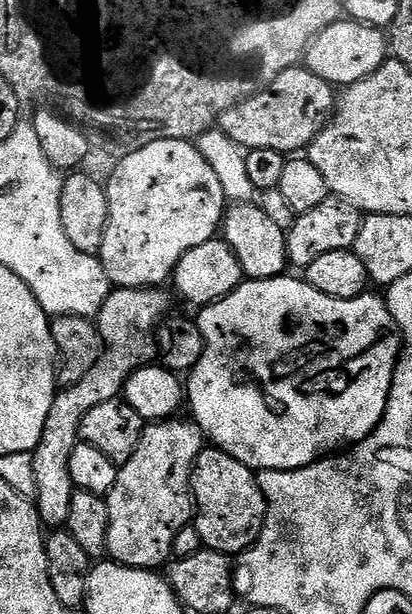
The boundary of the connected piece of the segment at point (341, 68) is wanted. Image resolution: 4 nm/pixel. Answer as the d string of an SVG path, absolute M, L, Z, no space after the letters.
M340 20L329 24L310 44L307 45L305 68L332 88L346 88L365 80L389 58L389 38L380 27L367 26L364 22Z

